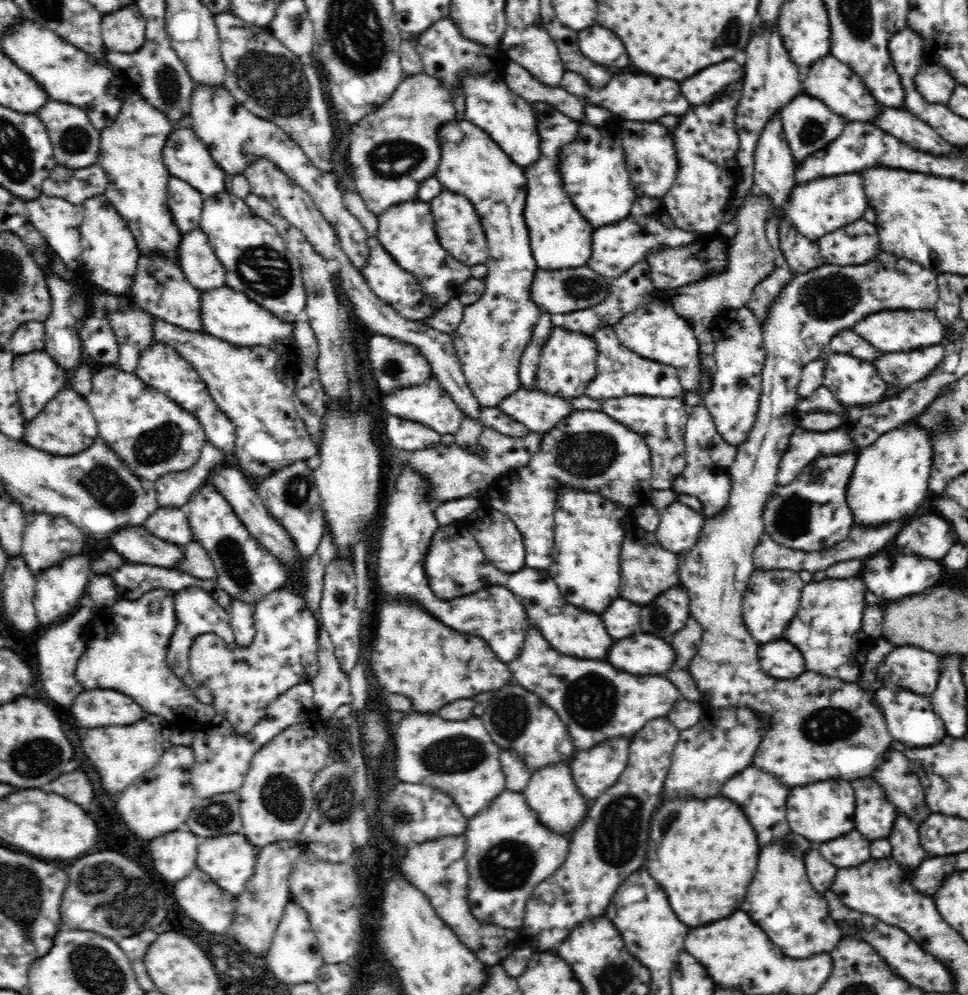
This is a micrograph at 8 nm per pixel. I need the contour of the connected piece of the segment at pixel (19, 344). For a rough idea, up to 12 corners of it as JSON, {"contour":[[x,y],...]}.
{"contour":[[22,324],[4,349],[15,356],[44,351],[46,325]]}

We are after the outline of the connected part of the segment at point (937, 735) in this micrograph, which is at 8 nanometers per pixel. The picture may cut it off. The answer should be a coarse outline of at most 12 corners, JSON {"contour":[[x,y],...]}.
{"contour":[[880,689],[895,742],[924,748],[947,736],[930,696]]}

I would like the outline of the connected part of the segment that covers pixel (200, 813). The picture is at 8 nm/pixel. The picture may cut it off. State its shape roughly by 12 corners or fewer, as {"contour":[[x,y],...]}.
{"contour":[[237,793],[199,800],[186,826],[200,839],[242,833]]}

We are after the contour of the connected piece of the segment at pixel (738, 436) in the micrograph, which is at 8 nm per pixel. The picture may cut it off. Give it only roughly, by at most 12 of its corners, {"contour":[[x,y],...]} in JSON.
{"contour":[[748,306],[713,320],[718,369],[702,404],[738,448],[759,409],[762,322]]}

